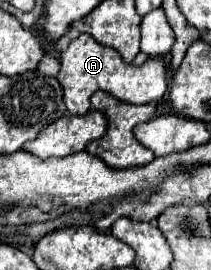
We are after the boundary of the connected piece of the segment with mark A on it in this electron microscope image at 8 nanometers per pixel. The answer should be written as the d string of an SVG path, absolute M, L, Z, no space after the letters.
M81 33L77 39L73 39L69 47L61 53L61 71L57 75L57 81L63 87L65 105L71 115L89 113L91 109L89 99L99 89L109 91L113 97L135 105L157 101L167 91L167 71L161 57L149 57L143 65L125 63L115 49L97 43L87 33Z

